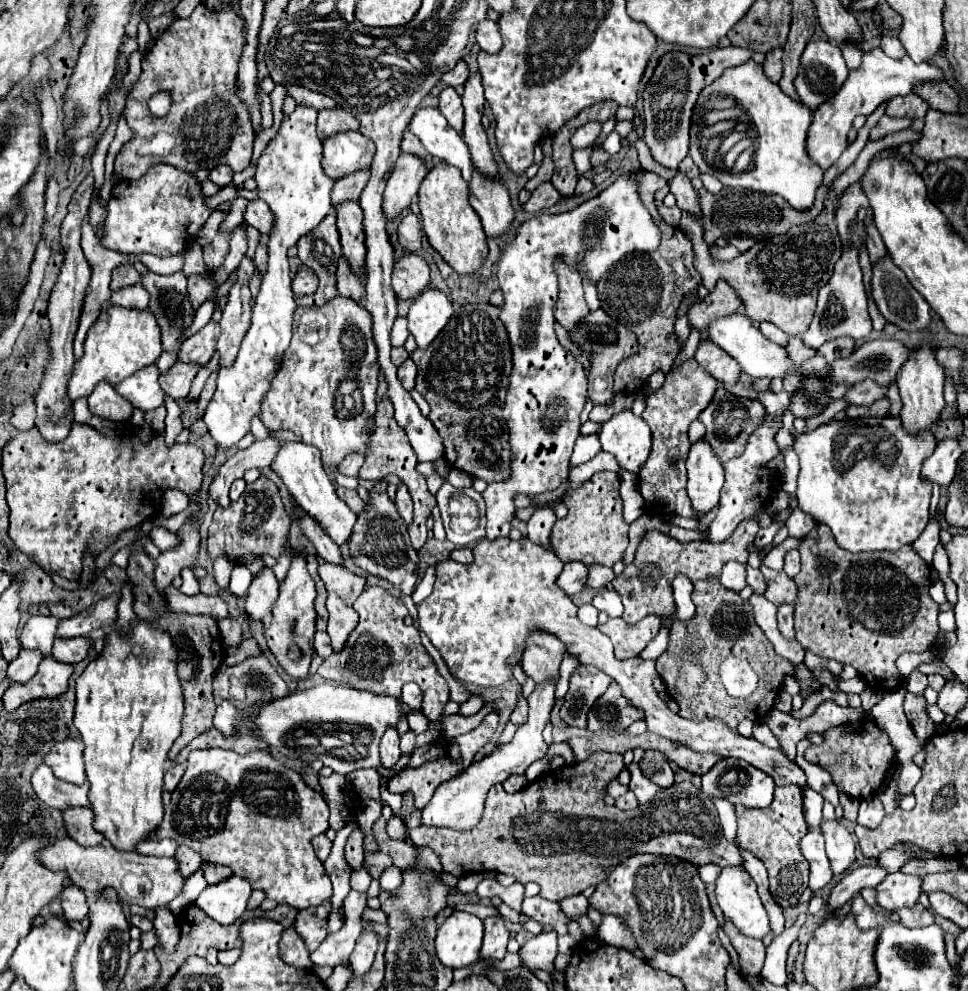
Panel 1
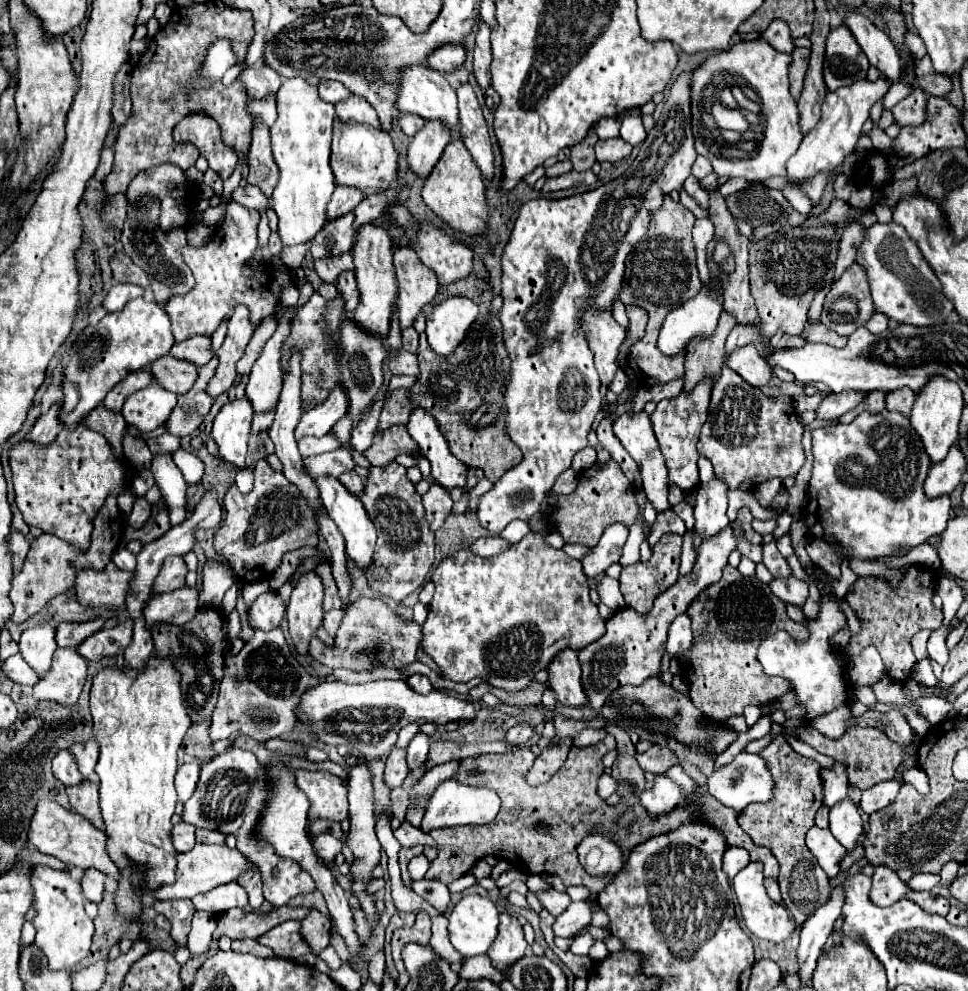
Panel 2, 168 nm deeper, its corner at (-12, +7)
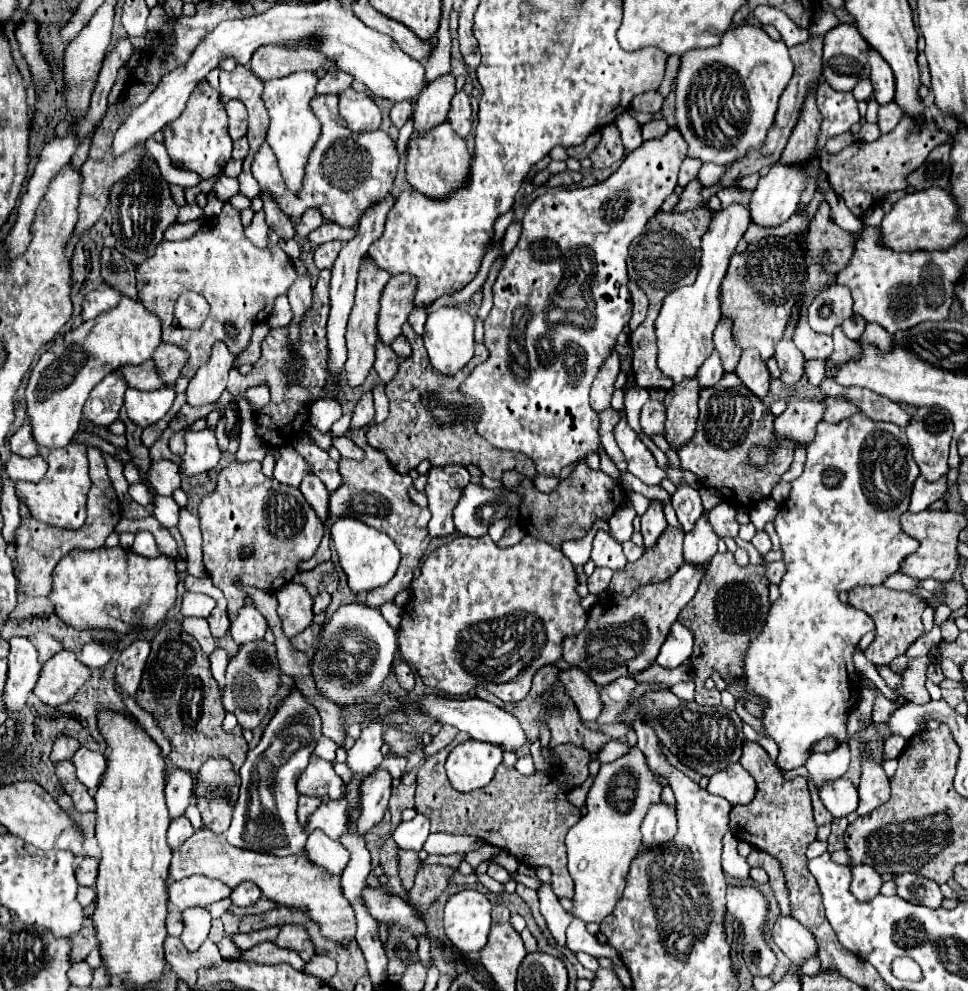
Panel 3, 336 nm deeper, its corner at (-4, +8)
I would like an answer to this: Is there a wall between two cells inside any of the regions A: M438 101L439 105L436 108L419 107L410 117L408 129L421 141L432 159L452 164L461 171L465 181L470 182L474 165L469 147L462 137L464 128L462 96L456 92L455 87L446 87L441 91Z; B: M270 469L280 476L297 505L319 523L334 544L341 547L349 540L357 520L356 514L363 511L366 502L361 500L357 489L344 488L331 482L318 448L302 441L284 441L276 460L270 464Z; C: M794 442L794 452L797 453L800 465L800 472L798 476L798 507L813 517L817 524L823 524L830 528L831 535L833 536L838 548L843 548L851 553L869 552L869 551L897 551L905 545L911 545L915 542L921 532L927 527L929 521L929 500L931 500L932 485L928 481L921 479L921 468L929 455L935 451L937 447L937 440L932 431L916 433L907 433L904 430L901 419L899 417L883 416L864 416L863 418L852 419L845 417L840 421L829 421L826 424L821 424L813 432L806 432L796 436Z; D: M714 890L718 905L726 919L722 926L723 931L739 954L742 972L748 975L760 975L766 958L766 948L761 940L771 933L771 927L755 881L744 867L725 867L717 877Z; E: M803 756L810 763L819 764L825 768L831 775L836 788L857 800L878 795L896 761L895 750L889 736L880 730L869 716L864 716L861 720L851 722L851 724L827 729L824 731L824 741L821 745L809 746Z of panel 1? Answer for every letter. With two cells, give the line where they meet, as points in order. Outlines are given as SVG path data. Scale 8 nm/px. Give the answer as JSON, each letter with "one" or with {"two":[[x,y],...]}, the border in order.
{"A":{"two":[[438,106],[440,113],[461,135]]},"B":{"two":[[336,485],[336,495],[355,515]]},"C":"one","D":{"two":[[726,919],[743,935],[760,940]]},"E":"one"}

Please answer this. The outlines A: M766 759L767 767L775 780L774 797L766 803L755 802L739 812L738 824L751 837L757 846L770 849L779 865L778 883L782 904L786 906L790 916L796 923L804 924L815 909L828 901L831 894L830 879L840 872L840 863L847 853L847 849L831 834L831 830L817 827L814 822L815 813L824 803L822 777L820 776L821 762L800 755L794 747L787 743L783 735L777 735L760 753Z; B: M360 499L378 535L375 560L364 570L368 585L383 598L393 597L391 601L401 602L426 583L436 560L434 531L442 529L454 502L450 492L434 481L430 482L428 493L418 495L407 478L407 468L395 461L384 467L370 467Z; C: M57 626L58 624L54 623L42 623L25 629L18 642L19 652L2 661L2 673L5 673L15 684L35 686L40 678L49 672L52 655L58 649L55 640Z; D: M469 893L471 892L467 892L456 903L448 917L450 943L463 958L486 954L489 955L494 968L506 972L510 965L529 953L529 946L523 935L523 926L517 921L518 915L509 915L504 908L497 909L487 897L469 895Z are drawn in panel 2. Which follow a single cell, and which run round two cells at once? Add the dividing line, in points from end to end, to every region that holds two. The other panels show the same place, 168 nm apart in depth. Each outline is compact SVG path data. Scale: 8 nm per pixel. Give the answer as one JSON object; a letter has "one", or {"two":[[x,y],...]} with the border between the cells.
{"A":{"two":[[814,825],[806,832],[805,843],[817,863],[830,878]]},"B":{"two":[[422,496],[421,503],[424,519],[433,532]]},"C":{"two":[[19,651],[22,658],[39,678]]},"D":{"two":[[501,909],[498,915],[497,933],[486,950],[486,954]]}}

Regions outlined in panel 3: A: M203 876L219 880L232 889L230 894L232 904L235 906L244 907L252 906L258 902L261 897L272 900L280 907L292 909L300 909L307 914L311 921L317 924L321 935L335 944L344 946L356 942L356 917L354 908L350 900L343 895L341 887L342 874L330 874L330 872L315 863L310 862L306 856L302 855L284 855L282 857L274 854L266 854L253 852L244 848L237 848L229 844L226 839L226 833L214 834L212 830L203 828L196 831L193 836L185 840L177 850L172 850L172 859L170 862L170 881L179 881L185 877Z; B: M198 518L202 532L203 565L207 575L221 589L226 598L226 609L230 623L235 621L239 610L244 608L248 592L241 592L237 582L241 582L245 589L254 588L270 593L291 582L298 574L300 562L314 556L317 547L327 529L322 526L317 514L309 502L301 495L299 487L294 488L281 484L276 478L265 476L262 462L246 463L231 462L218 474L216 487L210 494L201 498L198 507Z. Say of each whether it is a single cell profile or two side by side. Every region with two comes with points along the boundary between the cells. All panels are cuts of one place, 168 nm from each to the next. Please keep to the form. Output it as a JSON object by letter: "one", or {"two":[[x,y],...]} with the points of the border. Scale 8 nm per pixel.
{"A":{"two":[[232,889],[241,881],[249,880],[259,888],[262,896]]},"B":"one"}

